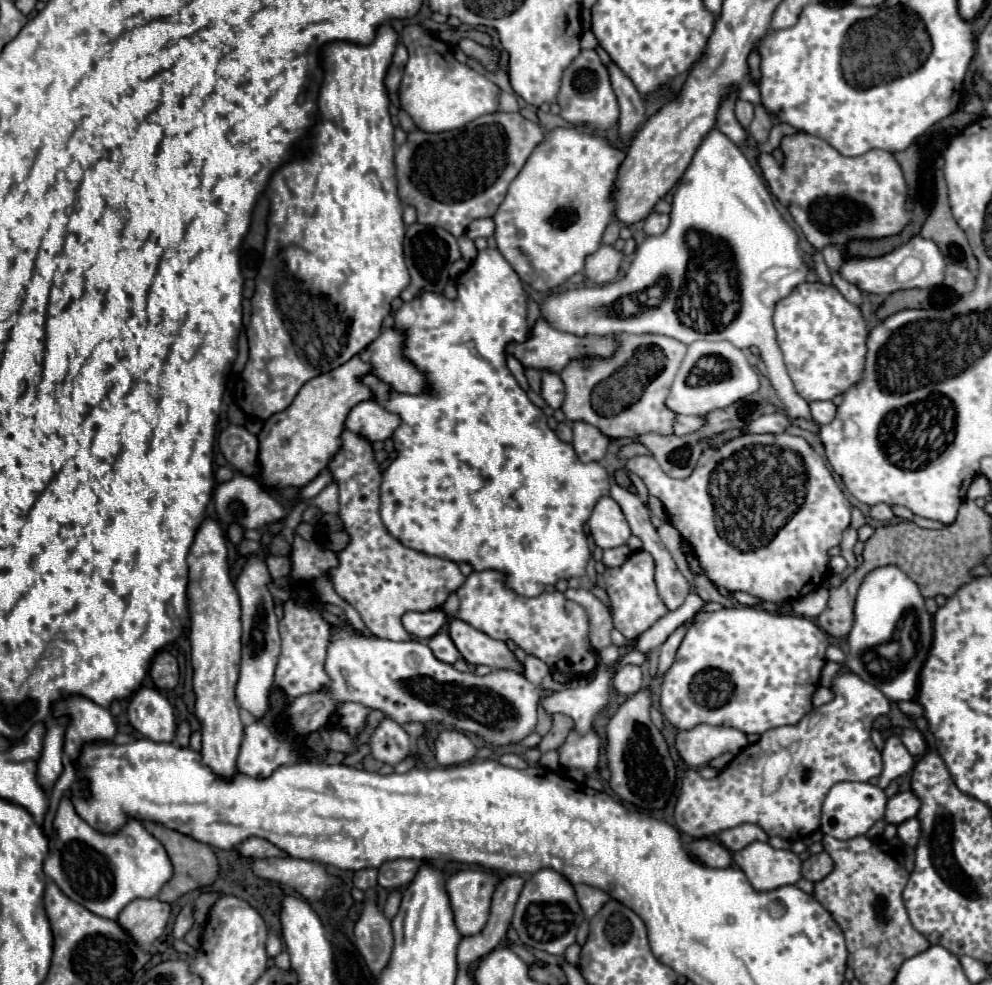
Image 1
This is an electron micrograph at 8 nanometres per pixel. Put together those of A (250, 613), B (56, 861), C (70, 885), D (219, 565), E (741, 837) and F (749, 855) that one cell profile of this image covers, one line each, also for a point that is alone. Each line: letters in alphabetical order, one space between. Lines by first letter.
A
B C
D
E
F

